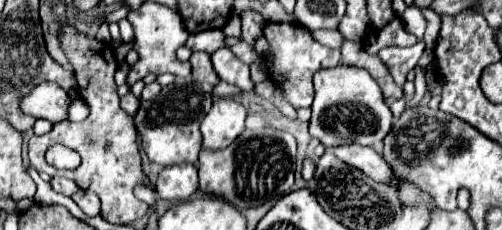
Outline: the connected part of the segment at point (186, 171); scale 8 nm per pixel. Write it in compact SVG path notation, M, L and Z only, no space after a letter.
M189 163L165 167L157 175L155 191L167 201L187 201L197 191L197 167Z

